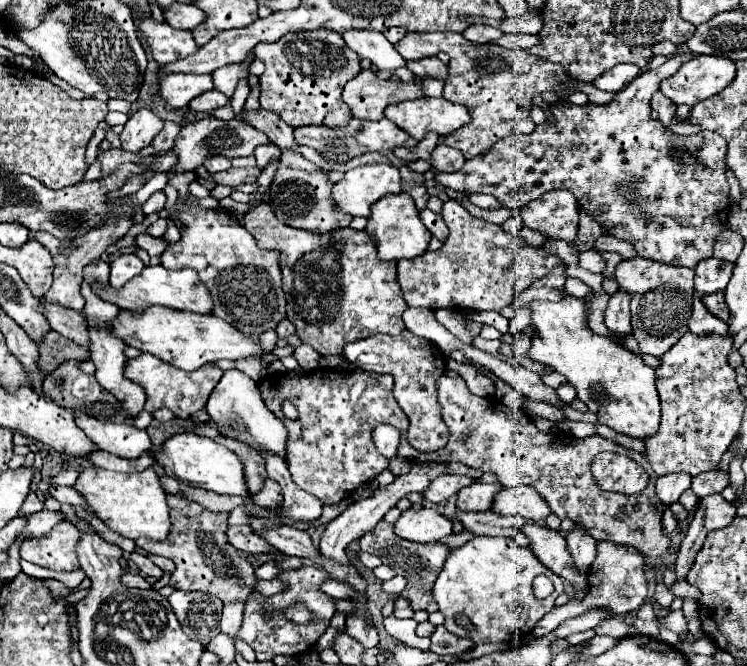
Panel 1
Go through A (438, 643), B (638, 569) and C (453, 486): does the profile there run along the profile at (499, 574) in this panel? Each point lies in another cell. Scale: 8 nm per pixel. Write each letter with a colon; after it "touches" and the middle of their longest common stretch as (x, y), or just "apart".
A: touches (457, 635)
B: touches (540, 618)
C: apart

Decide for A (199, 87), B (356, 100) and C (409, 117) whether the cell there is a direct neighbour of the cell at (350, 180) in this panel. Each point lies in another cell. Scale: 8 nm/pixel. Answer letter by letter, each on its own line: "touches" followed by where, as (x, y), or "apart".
A: apart
B: apart
C: apart

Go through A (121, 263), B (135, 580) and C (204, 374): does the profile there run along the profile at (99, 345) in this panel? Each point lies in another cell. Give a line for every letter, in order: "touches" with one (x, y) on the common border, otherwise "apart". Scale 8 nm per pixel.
A: touches (109, 273)
B: apart
C: touches (135, 382)

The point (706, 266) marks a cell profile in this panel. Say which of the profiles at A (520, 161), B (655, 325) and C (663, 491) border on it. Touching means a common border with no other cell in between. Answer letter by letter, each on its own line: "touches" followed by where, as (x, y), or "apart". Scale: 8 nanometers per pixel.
A: touches (702, 259)
B: touches (693, 283)
C: apart

